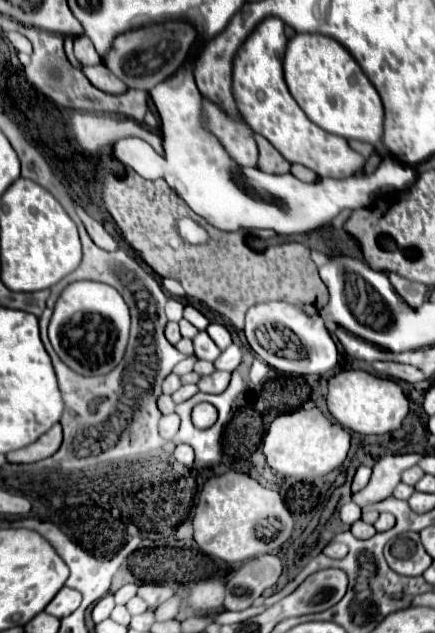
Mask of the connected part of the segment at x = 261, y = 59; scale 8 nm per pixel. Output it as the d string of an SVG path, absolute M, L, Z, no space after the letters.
M275 17L263 19L255 31L245 39L245 43L239 47L235 59L233 59L233 99L237 103L237 109L245 123L259 135L263 135L289 163L301 163L309 169L313 169L319 177L333 177L333 179L347 179L355 173L359 173L365 165L365 157L353 151L343 137L335 137L321 127L317 127L313 121L307 119L307 115L299 109L295 99L291 97L285 79L283 79L283 55L285 55L285 33L283 33L283 21Z

